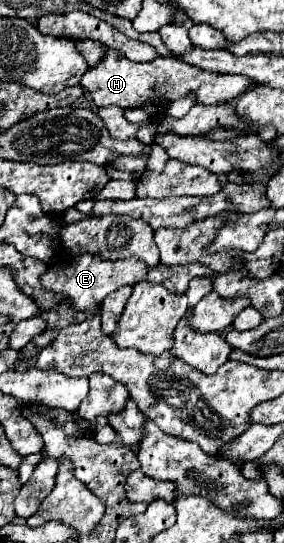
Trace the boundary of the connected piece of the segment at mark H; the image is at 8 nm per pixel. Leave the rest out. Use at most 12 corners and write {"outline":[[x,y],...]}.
{"outline":[[107,49],[81,85],[97,107],[137,109],[197,93],[233,101],[249,79],[175,57],[129,61]]}

